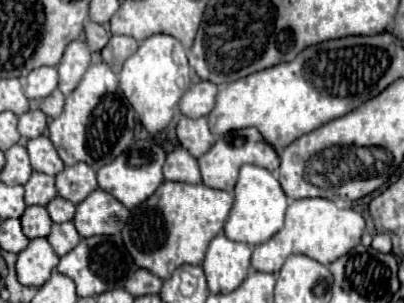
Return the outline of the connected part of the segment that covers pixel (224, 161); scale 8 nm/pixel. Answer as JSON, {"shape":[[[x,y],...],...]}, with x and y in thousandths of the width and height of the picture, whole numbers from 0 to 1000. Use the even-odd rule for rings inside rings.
{"shape":[[[597,422],[582,429],[582,442],[557,442],[547,449],[532,482],[493,521],[493,554],[502,581],[502,607],[517,620],[542,620],[577,634],[582,601],[587,601],[587,568],[601,541],[631,541],[646,554],[661,554],[666,568],[691,554],[691,515],[671,475],[661,475],[636,422]]]}

